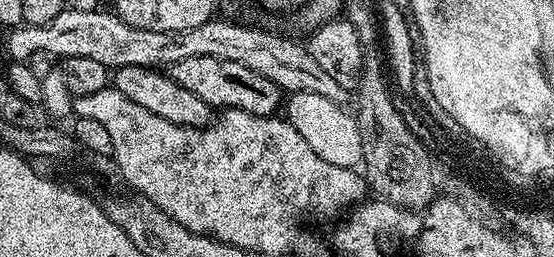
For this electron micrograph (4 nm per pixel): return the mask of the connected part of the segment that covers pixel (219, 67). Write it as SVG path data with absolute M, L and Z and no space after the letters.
M210 56L187 58L172 65L171 75L179 86L203 98L203 102L207 102L213 110L234 108L256 116L272 116L278 111L277 107L283 104L282 90L275 86L275 82L263 78L263 74L255 74L255 70L247 70L247 66L239 66L239 62L227 62Z

